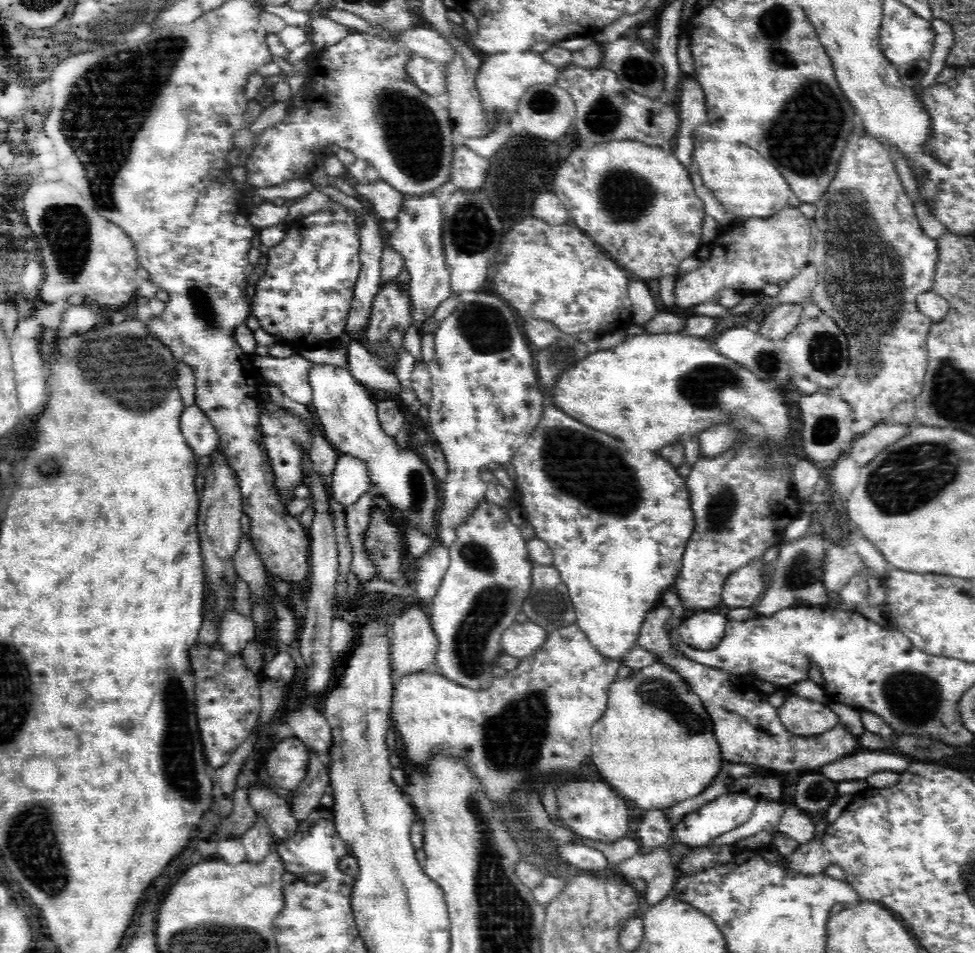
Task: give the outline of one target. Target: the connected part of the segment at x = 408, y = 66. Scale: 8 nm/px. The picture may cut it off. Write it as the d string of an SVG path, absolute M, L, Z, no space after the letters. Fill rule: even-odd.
M412 55L405 64L405 74L414 85L426 94L437 96L447 92L446 78L448 72L446 64Z

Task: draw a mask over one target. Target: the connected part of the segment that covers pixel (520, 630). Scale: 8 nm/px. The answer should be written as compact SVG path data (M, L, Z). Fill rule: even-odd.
M532 621L514 623L501 636L503 654L514 658L526 659L546 642L549 632Z

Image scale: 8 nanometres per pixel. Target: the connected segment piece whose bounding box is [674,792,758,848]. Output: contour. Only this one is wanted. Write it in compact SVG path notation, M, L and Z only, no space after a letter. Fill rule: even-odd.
M728 792L728 794L724 794L724 796L718 796L716 800L704 804L700 810L686 814L686 816L676 824L674 837L682 844L694 848L708 845L716 836L730 832L730 830L734 830L737 826L744 824L750 818L757 802L758 799L750 797L743 792Z

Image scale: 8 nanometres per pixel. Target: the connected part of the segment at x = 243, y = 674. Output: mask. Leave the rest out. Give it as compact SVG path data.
M192 644L188 648L188 659L195 676L196 716L204 754L208 764L217 769L230 760L250 730L260 723L261 684L258 676L248 670L242 654L226 653L220 646Z

